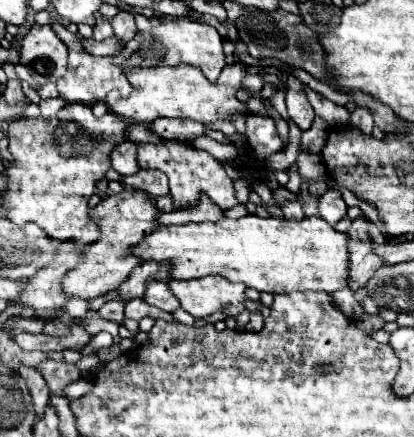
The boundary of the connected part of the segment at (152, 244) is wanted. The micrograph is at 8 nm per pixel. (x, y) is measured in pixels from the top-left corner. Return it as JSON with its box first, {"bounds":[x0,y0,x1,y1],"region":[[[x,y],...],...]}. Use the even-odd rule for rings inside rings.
{"bounds":[132,216,346,294],"region":[[[244,216],[238,220],[220,218],[216,222],[158,226],[132,248],[132,254],[142,262],[170,264],[172,280],[218,274],[226,280],[242,282],[258,292],[290,294],[296,290],[316,290],[332,294],[346,288],[346,244],[346,234],[336,232],[318,216],[304,218],[300,222]]]}

